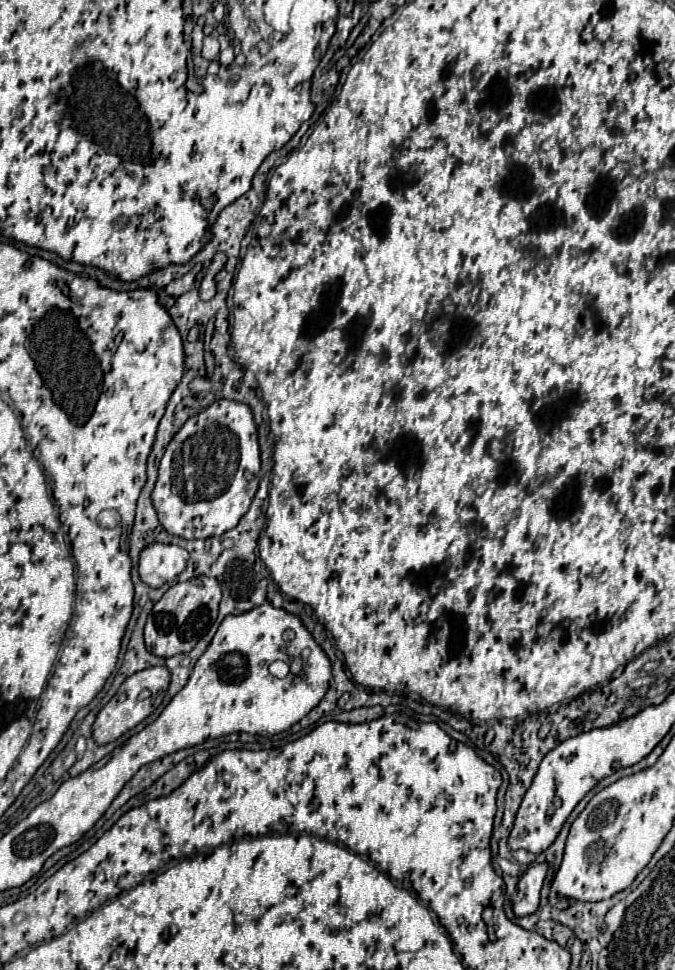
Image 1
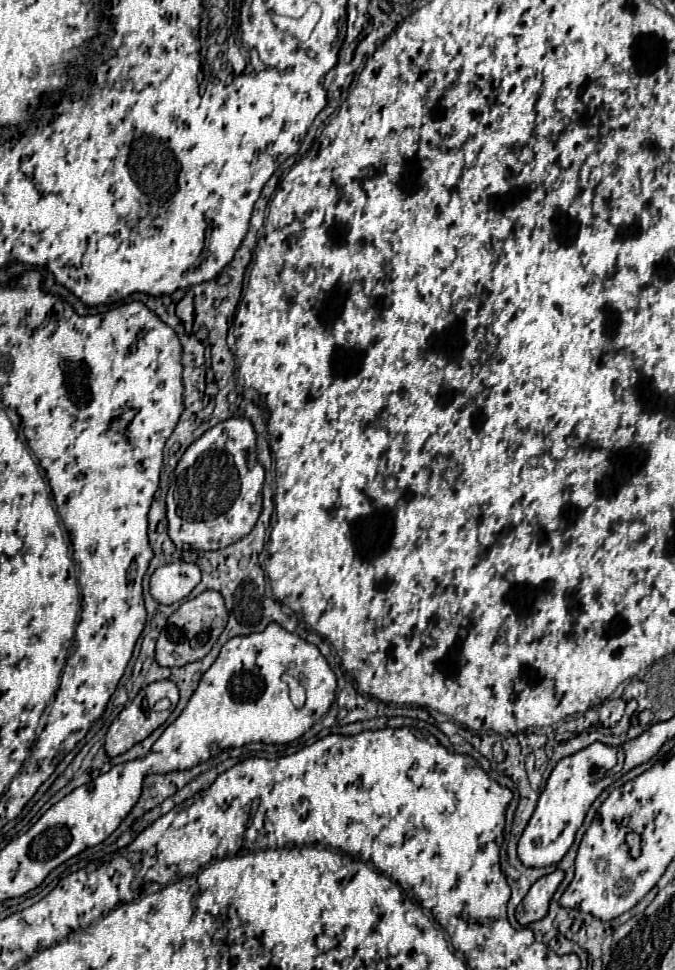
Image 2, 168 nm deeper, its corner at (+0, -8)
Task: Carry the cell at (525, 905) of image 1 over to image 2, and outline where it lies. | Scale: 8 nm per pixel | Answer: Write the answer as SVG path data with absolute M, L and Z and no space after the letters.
M555 871L549 875L543 875L527 893L527 897L521 901L521 905L517 907L517 921L521 925L529 925L533 921L539 921L547 915L549 911L549 901L553 897L553 893L557 891L557 887L561 885L565 873L563 871Z

